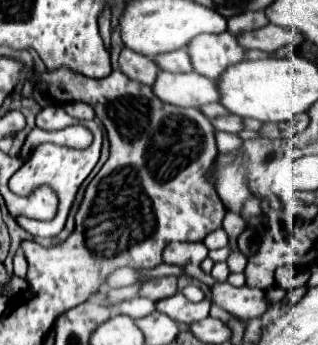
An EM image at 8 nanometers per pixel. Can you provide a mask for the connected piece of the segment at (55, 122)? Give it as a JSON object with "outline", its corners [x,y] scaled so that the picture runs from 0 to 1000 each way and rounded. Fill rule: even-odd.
{"outline":[[[189,307],[132,313],[132,325],[113,336],[113,365],[126,371],[201,371],[220,359],[245,359],[245,348],[208,330],[208,319]]]}

